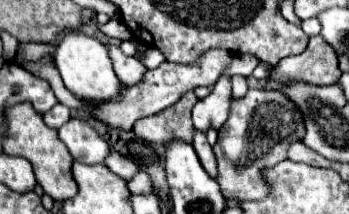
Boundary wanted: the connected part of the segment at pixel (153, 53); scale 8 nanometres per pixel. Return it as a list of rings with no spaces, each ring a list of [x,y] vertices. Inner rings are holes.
[[[153,47],[146,50],[141,61],[147,69],[155,69],[165,61],[165,57],[158,49]]]

